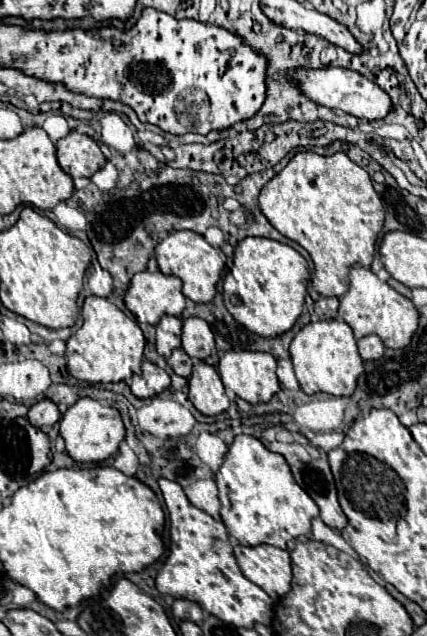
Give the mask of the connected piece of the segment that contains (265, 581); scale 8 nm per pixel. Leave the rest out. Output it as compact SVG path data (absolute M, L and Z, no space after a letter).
M261 544L255 548L235 546L233 552L241 572L273 600L279 600L291 590L291 560L287 550Z

